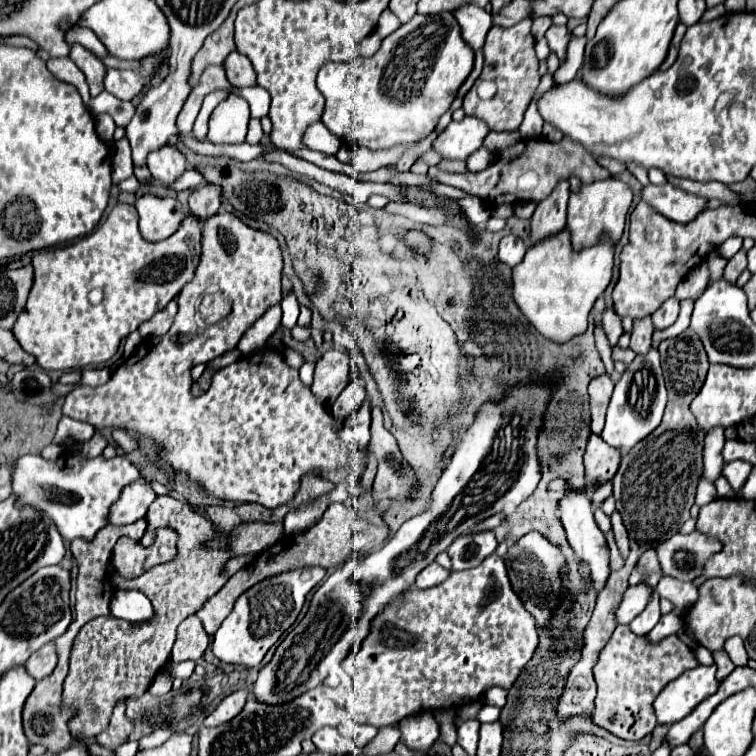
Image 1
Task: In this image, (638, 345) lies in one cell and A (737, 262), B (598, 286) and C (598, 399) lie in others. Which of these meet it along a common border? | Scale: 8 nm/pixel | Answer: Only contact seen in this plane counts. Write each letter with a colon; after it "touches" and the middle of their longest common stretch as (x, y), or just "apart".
A: apart
B: apart
C: apart

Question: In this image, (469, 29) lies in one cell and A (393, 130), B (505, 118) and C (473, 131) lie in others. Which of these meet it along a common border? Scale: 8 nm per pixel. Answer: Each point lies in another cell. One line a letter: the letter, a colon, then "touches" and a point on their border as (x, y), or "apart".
A: touches (461, 32)
B: touches (486, 35)
C: apart

